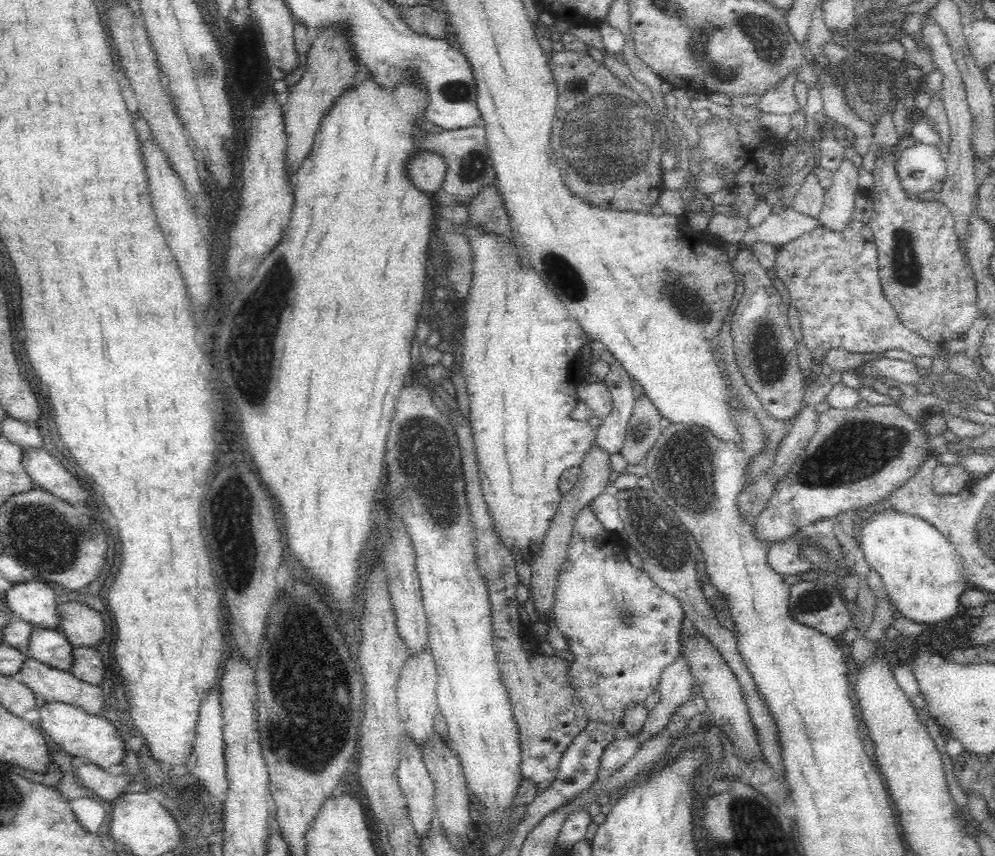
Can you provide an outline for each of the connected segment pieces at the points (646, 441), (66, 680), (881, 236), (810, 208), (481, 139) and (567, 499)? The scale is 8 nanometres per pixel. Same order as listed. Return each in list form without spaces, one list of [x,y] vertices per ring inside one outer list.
[[[646,393],[635,398],[621,456],[630,465],[642,464],[648,452],[661,435],[665,425],[656,405],[646,397]]]
[[[28,658],[16,675],[22,683],[48,702],[66,702],[93,715],[104,715],[104,692],[100,685],[80,680],[70,671]]]
[[[891,147],[880,148],[872,172],[875,191],[873,216],[868,223],[874,232],[884,296],[893,306],[900,322],[919,337],[941,344],[960,339],[979,317],[973,268],[965,250],[960,248],[958,235],[954,230],[954,217],[947,206],[938,198],[932,201],[908,200],[896,170],[897,158]]]
[[[816,167],[803,179],[799,190],[792,199],[791,207],[800,214],[817,219],[823,207],[825,190],[820,186],[820,181],[816,177],[816,171],[814,171]]]
[[[482,124],[449,131],[442,130],[441,133],[428,132],[426,136],[418,136],[416,141],[420,145],[420,150],[438,151],[444,155],[444,159],[448,163],[448,170],[446,170],[441,187],[446,194],[452,194],[459,204],[469,205],[482,188],[497,182],[496,171],[487,145],[485,128]]]
[[[596,444],[592,445],[590,452],[584,456],[580,464],[580,476],[574,488],[561,496],[556,515],[553,517],[552,525],[544,536],[544,542],[536,556],[530,560],[532,575],[532,590],[530,599],[539,612],[540,622],[545,622],[552,612],[554,604],[554,592],[556,592],[557,578],[564,560],[566,560],[569,542],[573,533],[573,527],[578,514],[588,505],[588,502],[596,499],[601,493],[610,489],[609,477],[611,476],[611,454]]]

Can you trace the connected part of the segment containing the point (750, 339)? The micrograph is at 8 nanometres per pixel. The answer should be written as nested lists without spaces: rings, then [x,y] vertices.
[[[713,236],[711,240],[711,244],[708,245],[709,248],[712,246],[718,246],[720,250],[724,250],[727,252],[728,258],[732,259],[732,265],[738,271],[738,274],[742,277],[743,282],[746,284],[744,286],[744,292],[742,292],[742,299],[739,300],[737,304],[734,305],[734,309],[732,310],[732,314],[730,316],[730,332],[731,337],[733,338],[733,351],[735,352],[735,361],[737,362],[737,367],[739,371],[742,373],[746,384],[750,386],[750,389],[757,394],[757,397],[760,399],[762,406],[768,411],[768,414],[775,418],[776,420],[790,420],[790,418],[795,418],[798,412],[798,408],[800,408],[800,404],[802,404],[802,400],[804,400],[803,394],[805,393],[805,387],[807,385],[807,381],[804,381],[804,377],[802,376],[802,372],[800,371],[800,366],[798,365],[798,357],[796,356],[797,352],[797,340],[794,338],[793,332],[788,324],[787,319],[787,306],[784,304],[782,299],[780,298],[780,294],[778,290],[774,288],[772,285],[772,278],[768,276],[767,269],[760,265],[758,258],[754,255],[754,250],[752,247],[744,246],[744,243],[741,242],[726,242],[717,236]]]

